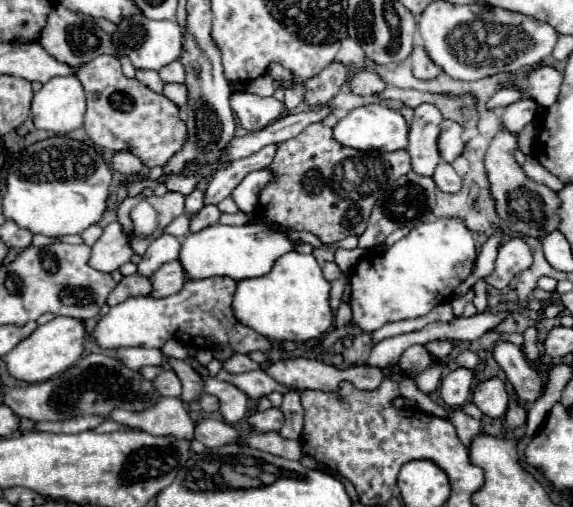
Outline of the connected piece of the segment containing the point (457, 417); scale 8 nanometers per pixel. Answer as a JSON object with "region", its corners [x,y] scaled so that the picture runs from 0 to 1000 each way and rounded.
{"region":[[[805,805],[784,809],[780,828],[784,828],[784,832],[791,832],[791,840],[794,840],[794,848],[798,848],[801,868],[805,868],[815,884],[818,884],[818,876],[822,876],[822,864],[825,864],[825,860],[832,860],[832,856],[839,852],[839,844],[836,844],[836,828],[829,828],[829,824],[815,821]]]}

